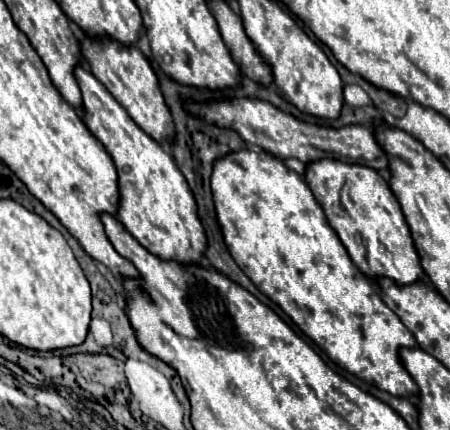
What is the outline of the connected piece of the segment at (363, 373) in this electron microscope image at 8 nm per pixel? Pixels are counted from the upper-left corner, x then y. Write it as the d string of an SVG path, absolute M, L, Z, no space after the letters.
M240 149L216 159L210 187L224 243L250 281L274 303L278 303L280 309L302 329L302 333L308 335L322 351L328 351L328 357L348 373L392 395L416 397L418 385L402 367L398 357L400 347L416 345L414 335L404 327L404 323L400 323L400 317L386 307L372 281L352 263L346 247L328 225L322 207L304 179L266 151Z

